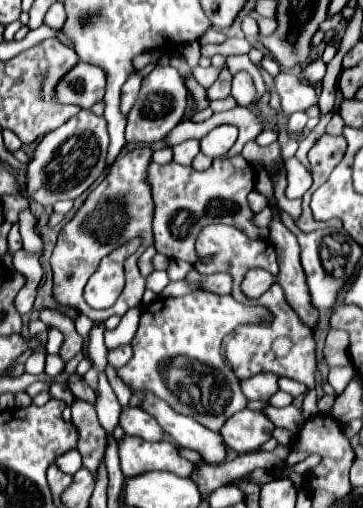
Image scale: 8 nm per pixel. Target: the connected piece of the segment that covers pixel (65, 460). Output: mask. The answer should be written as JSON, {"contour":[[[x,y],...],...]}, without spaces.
{"contour":[[[70,450],[66,454],[62,454],[58,460],[56,460],[56,466],[66,472],[66,474],[74,474],[78,468],[82,468],[82,460],[80,460],[80,452],[78,450]]]}

